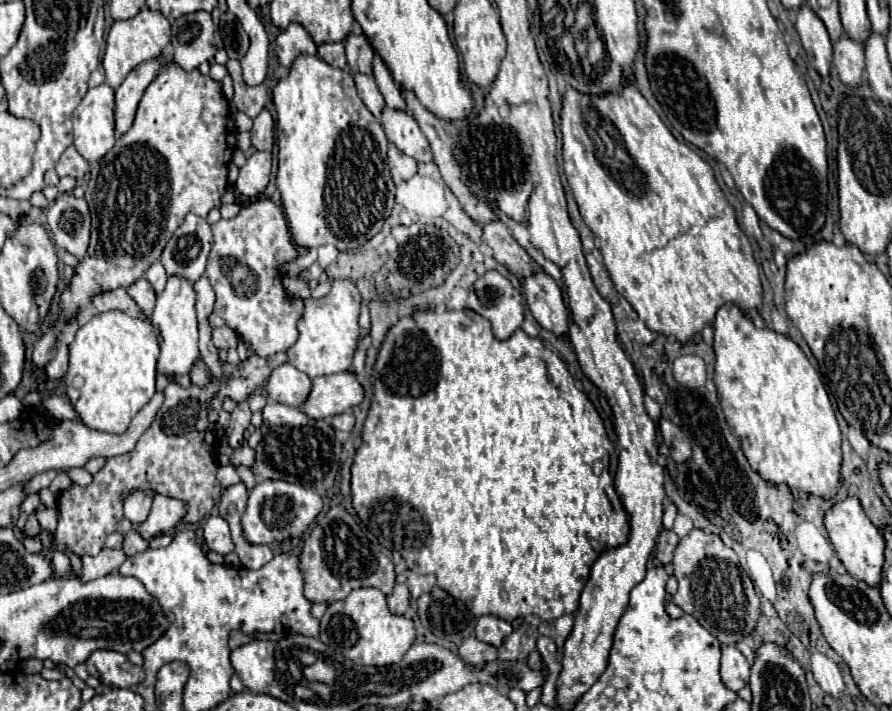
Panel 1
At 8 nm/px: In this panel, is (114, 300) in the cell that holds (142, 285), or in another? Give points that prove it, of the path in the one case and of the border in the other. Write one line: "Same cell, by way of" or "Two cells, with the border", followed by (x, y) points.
Two cells, with the border (126, 289), (127, 294), (129, 294), (129, 296), (131, 296), (131, 298), (133, 298), (135, 302), (137, 302), (139, 308), (145, 313), (147, 320)

